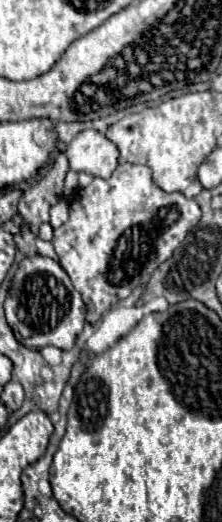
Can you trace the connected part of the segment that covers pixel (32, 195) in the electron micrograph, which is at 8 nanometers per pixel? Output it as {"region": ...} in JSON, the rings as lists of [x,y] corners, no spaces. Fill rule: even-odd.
{"region":[[[57,152],[51,170],[37,184],[25,190],[19,200],[19,214],[35,236],[39,234],[39,226],[49,222],[49,208],[63,198],[63,180],[67,170],[69,164],[65,152]]]}

